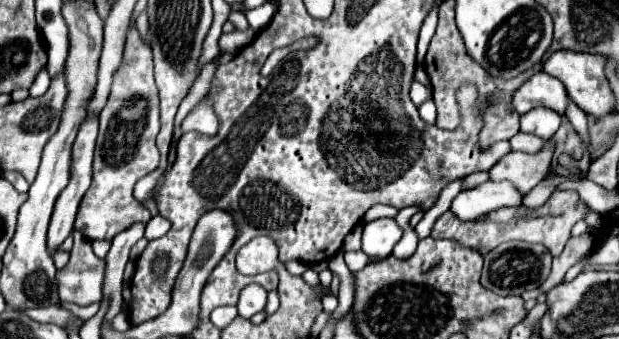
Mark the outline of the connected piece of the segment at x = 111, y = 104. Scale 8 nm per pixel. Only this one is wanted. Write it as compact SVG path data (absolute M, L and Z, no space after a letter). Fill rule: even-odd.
M130 27L124 59L114 73L112 91L106 103L106 131L100 131L96 141L92 185L80 203L74 231L82 231L90 241L112 241L130 225L150 221L150 211L134 199L132 189L140 177L158 167L160 155L154 143L158 129L158 89L152 75L152 51L150 45L140 39L138 31ZM120 129L122 141L112 141L120 135Z

